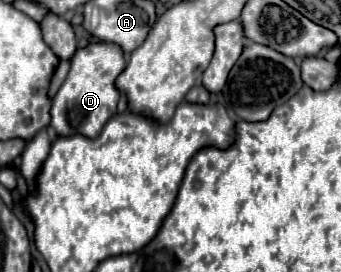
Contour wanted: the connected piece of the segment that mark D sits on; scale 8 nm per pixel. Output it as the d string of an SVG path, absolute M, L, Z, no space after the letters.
M90 43L84 49L78 49L70 73L62 87L58 89L52 109L50 109L50 125L58 137L68 137L68 135L84 135L84 137L98 137L104 123L114 115L116 103L118 103L118 89L114 87L116 77L122 73L126 67L126 61L122 57L122 49L114 43Z

